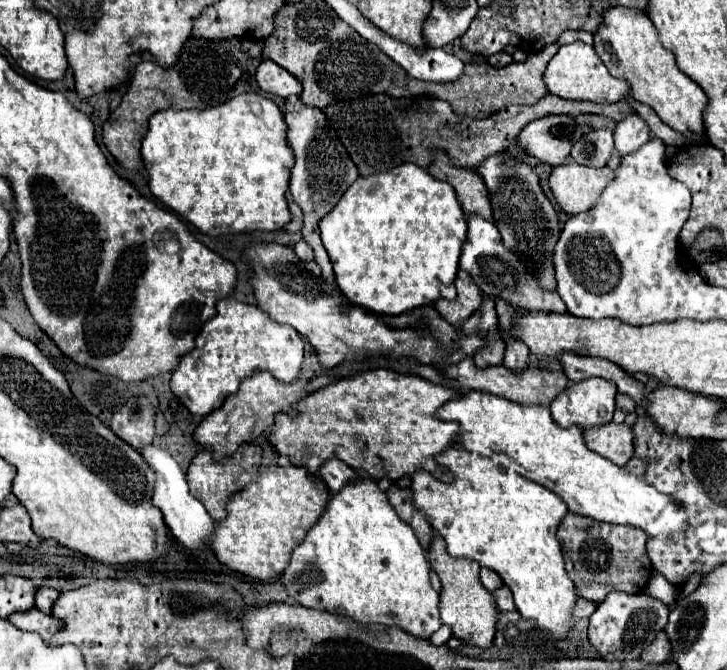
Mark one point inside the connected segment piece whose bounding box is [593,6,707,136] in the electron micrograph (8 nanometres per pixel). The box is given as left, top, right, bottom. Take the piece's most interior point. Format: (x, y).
(628, 45)

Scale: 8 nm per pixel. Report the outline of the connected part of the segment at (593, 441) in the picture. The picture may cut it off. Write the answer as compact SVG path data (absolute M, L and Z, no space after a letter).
M607 422L601 426L591 426L583 430L585 444L589 450L605 456L617 466L625 466L635 456L633 446L633 426L621 422Z

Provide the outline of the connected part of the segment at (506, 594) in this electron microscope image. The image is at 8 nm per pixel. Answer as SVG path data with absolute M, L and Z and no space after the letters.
M501 586L497 592L493 592L495 596L495 602L497 602L497 608L503 612L503 610L515 610L515 604L513 604L513 596L511 596L511 590L507 586Z

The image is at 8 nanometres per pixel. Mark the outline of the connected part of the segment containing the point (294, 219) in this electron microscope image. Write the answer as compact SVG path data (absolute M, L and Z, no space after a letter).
M287 192L287 202L289 202L289 210L291 210L291 222L287 224L287 230L289 232L299 232L301 230L301 224L303 224L301 208L291 200L291 194L289 192Z

